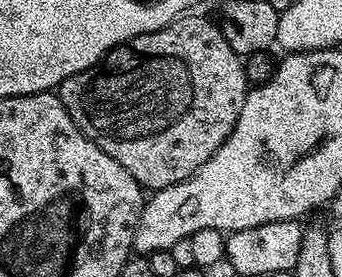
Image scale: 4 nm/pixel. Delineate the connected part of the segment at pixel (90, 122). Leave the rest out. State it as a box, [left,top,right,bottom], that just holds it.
[59,17,251,192]

